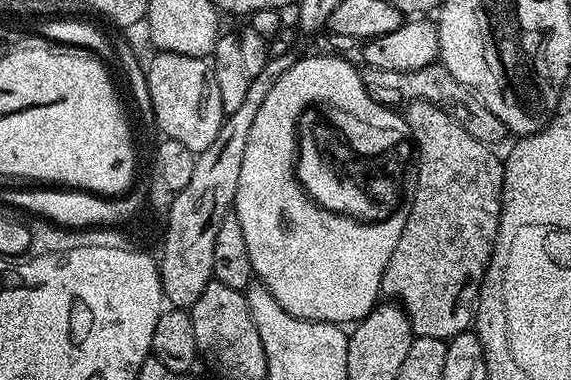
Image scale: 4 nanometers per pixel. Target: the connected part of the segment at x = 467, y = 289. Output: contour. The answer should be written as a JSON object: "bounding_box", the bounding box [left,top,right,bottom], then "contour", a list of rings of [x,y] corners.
{"bounding_box":[382,99,503,341],"contour":[[[420,99],[410,100],[406,104],[405,118],[417,152],[417,174],[415,176],[415,200],[411,202],[411,212],[405,221],[405,229],[401,229],[401,237],[397,241],[397,249],[393,249],[393,257],[389,257],[389,265],[383,274],[382,294],[388,300],[394,301],[402,307],[403,312],[409,317],[411,329],[415,335],[421,337],[437,337],[450,341],[454,335],[468,330],[472,326],[475,309],[479,302],[479,286],[491,263],[491,254],[494,251],[495,238],[498,233],[499,214],[503,208],[503,165],[500,156],[495,156],[488,144],[477,141],[453,116],[447,111],[442,111],[437,105],[426,103]]]}

